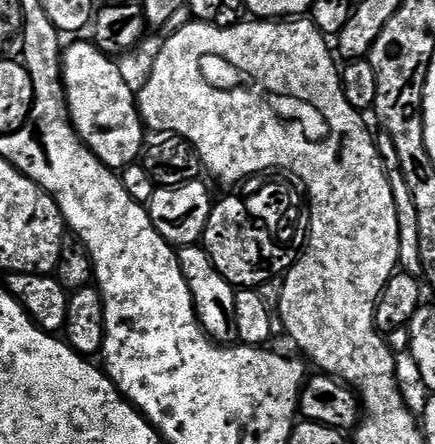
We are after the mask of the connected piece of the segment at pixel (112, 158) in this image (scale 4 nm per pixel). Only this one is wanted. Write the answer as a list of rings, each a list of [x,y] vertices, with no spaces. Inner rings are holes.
[[[88,39],[81,40],[64,49],[61,58],[61,78],[65,86],[65,105],[69,108],[69,121],[77,131],[82,144],[111,169],[120,170],[128,164],[138,163],[143,149],[146,147],[147,129],[141,122],[141,114],[137,111],[135,88],[125,81],[116,59],[110,58],[99,51]]]

